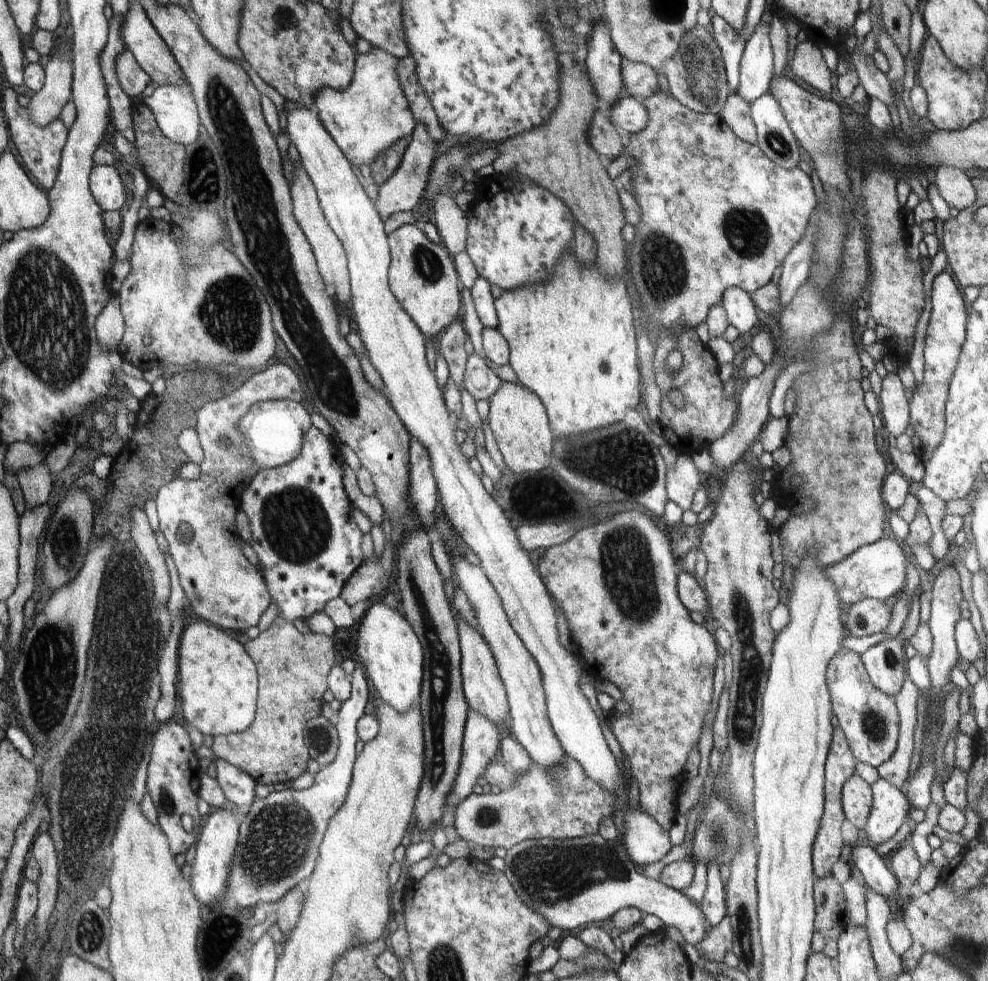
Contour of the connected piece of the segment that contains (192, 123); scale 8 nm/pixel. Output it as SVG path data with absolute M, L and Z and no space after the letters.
M180 80L180 86L157 86L151 95L142 102L152 110L164 136L173 143L190 146L202 129L190 83Z

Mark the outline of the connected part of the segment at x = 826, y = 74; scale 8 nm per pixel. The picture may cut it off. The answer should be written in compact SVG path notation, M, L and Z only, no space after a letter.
M801 37L794 53L791 70L820 92L832 90L832 73L820 52L819 47L810 39Z

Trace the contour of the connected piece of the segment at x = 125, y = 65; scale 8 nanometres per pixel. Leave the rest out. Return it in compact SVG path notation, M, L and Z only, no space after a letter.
M126 49L116 58L116 78L120 88L130 96L140 96L150 82L150 76L142 70L134 55Z

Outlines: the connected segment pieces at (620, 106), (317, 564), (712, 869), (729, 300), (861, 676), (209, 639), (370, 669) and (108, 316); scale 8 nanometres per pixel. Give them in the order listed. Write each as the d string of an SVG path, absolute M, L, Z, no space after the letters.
M622 97L618 100L618 104L614 104L610 108L610 122L614 128L618 128L616 132L629 132L634 134L640 132L646 122L648 122L648 112L642 106L641 99Z
M312 425L308 432L305 432L304 442L300 451L300 454L284 466L279 466L270 469L260 469L256 476L253 476L252 482L248 485L248 488L244 489L244 494L240 496L240 508L244 511L248 520L250 521L250 534L252 534L252 548L260 560L260 565L257 567L262 570L261 576L268 588L268 592L271 596L271 602L276 604L276 608L280 610L279 616L288 622L293 623L294 620L305 620L309 616L316 613L322 613L324 606L329 600L338 598L341 596L341 590L344 583L358 570L359 566L362 566L364 562L364 555L362 554L362 535L363 532L358 528L358 524L354 522L351 512L353 506L350 504L350 500L346 494L343 485L343 470L342 464L344 459L340 450L340 444L331 440L330 437L326 437L318 428Z
M716 864L707 868L706 893L699 903L700 910L710 927L718 926L722 919L727 916L725 901L725 885L720 876L720 869Z
M728 287L723 294L721 305L726 311L730 325L742 334L750 332L758 322L758 308L752 302L751 294L738 287Z
M841 648L828 662L826 684L831 708L857 761L876 768L896 752L899 714L892 697L873 686L862 659L856 652Z
M207 621L189 625L180 639L178 668L177 694L182 700L182 716L188 724L204 736L213 737L239 733L252 724L257 711L258 673L244 645L231 638L229 632Z
M378 602L366 608L358 630L357 652L360 664L378 690L380 698L396 712L404 714L420 704L422 676L424 676L424 650L408 621L388 604Z
M114 292L108 298L108 304L96 318L96 334L104 350L117 350L123 334L125 322L121 313L118 295Z

